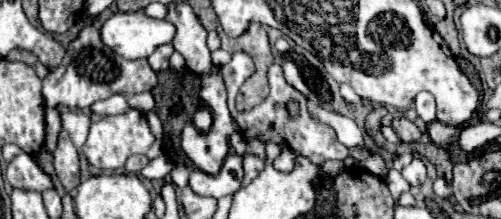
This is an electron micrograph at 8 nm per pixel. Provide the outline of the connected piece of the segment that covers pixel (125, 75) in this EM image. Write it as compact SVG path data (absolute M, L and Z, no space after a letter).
M90 25L80 31L80 35L66 47L66 55L58 67L54 67L42 79L42 95L46 107L64 105L68 109L84 109L90 107L98 99L108 99L114 93L134 95L142 91L150 91L156 85L156 73L148 67L146 59L128 61L116 55L110 47L106 47L100 39L100 29Z

